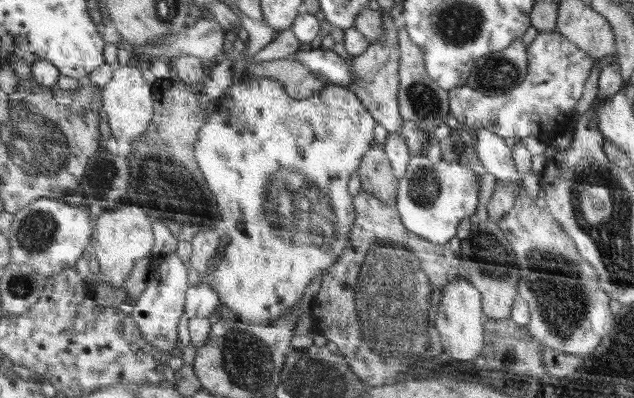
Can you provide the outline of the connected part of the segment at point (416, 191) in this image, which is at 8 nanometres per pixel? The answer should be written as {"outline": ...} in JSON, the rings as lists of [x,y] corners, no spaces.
{"outline":[[[417,156],[408,162],[406,173],[398,180],[396,208],[402,223],[415,234],[437,244],[448,243],[457,235],[463,219],[469,219],[479,206],[480,180],[465,162],[429,162],[428,156]]]}

